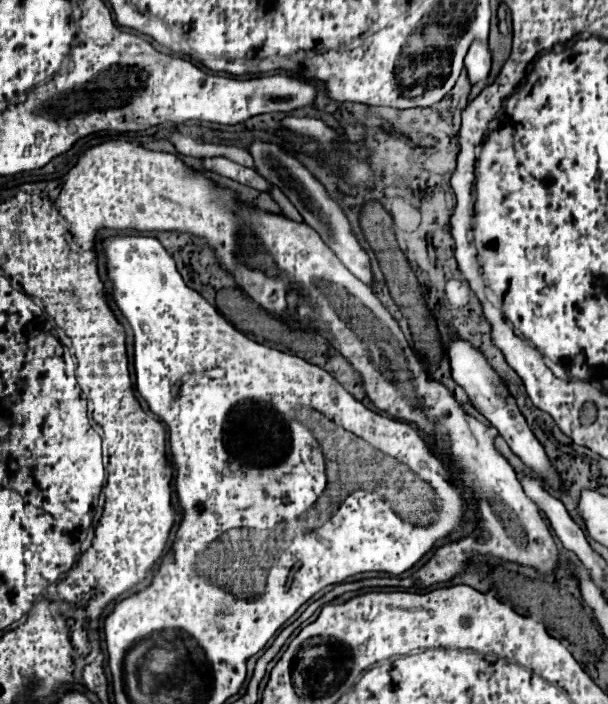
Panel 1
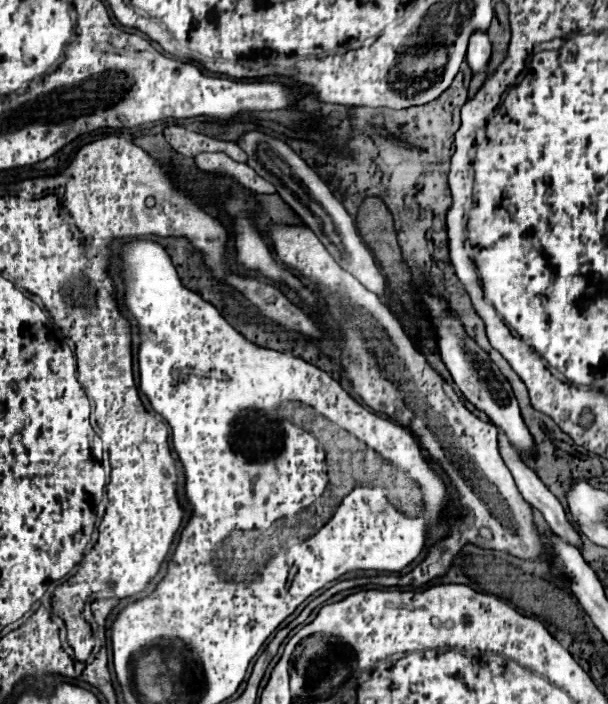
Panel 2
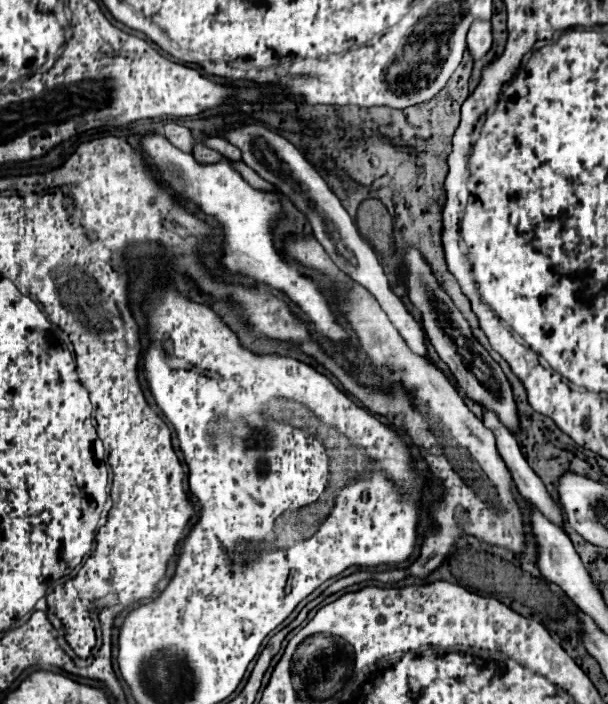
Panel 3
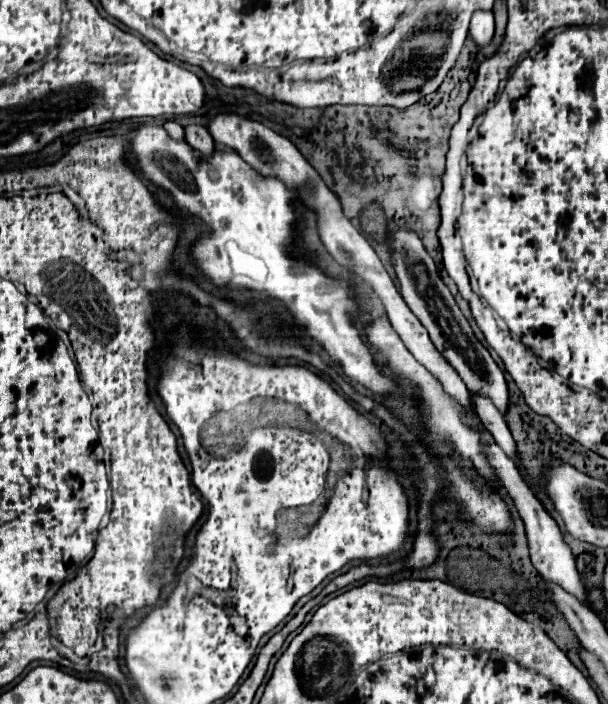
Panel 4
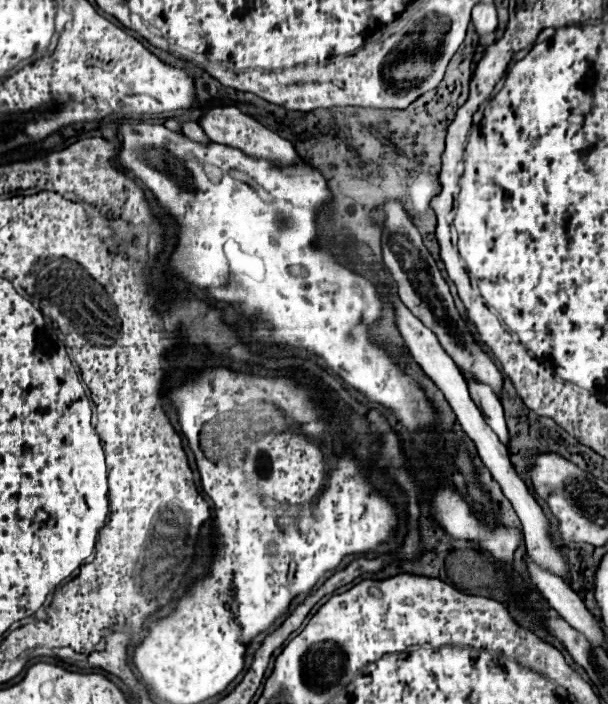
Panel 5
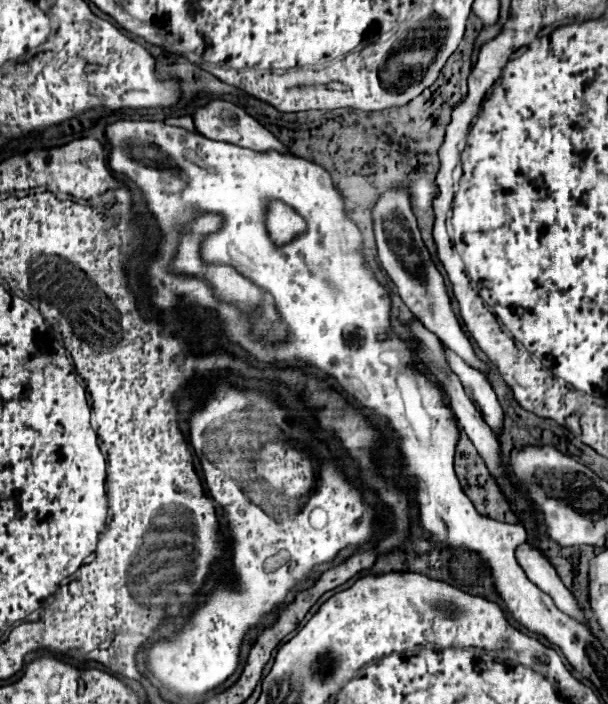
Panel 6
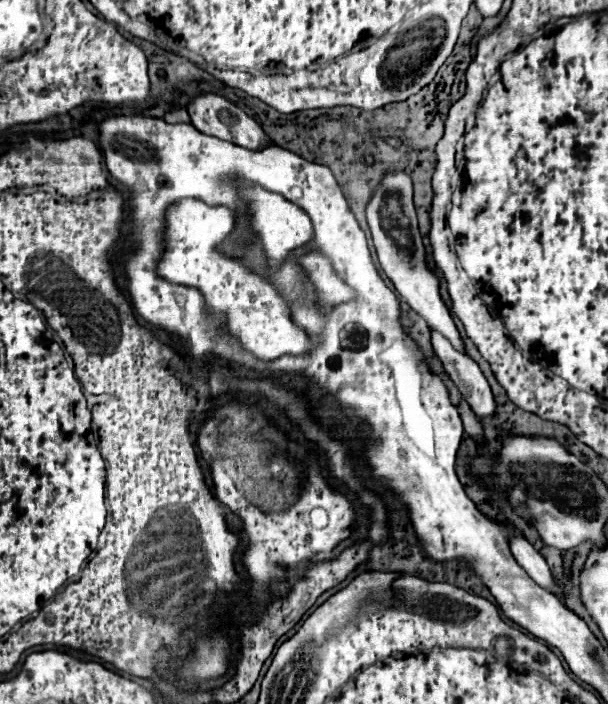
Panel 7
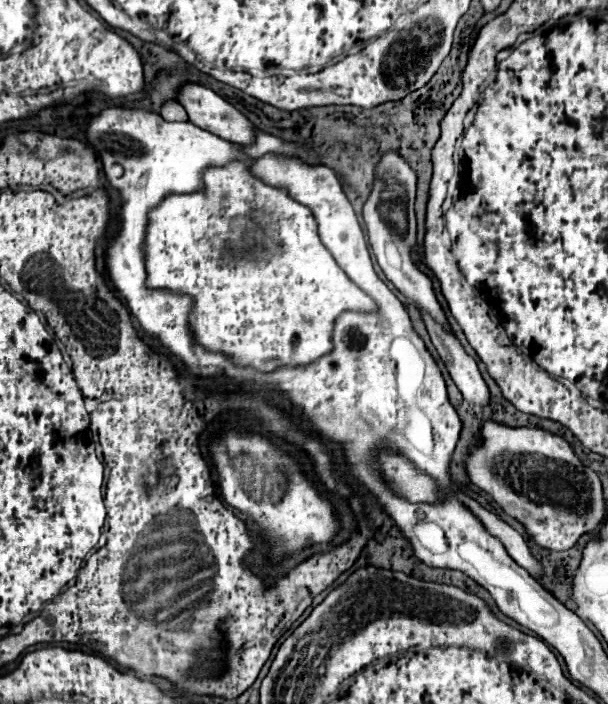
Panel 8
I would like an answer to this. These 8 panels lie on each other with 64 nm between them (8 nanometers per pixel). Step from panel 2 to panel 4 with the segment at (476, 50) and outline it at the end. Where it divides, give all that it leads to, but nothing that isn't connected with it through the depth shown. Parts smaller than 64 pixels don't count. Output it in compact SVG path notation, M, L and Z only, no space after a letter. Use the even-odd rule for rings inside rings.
M480 10L474 12L472 22L470 22L470 36L474 38L476 46L482 48L492 40L494 34L494 14L492 10Z

